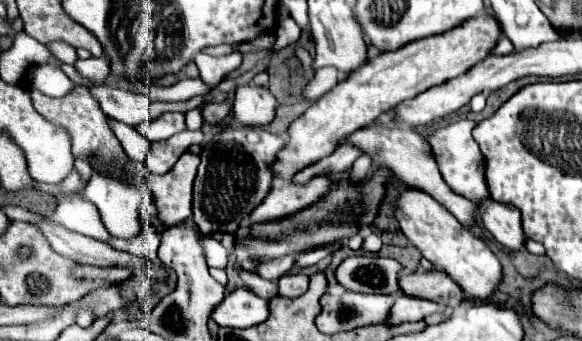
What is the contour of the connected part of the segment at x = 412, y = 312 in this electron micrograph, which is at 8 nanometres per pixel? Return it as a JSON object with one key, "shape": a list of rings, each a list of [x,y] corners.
{"shape":[[[400,292],[396,296],[396,304],[390,310],[390,318],[386,320],[386,324],[400,324],[400,322],[414,322],[414,320],[422,320],[428,314],[434,312],[442,312],[444,306],[442,304],[434,304],[432,300],[422,300],[422,298],[414,298],[414,296],[406,296],[404,292]]]}

